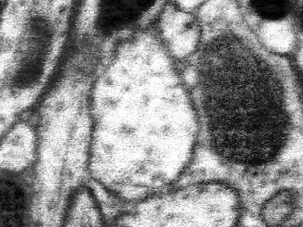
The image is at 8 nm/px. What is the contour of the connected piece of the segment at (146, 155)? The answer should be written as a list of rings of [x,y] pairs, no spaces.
[[[156,24],[138,30],[132,40],[116,46],[112,60],[92,86],[90,116],[94,120],[94,132],[90,144],[88,178],[100,180],[110,192],[126,200],[130,206],[134,202],[152,198],[160,188],[176,182],[184,168],[188,168],[198,136],[196,110],[192,96],[182,84],[180,62],[170,56],[168,44],[164,44],[160,38]]]

